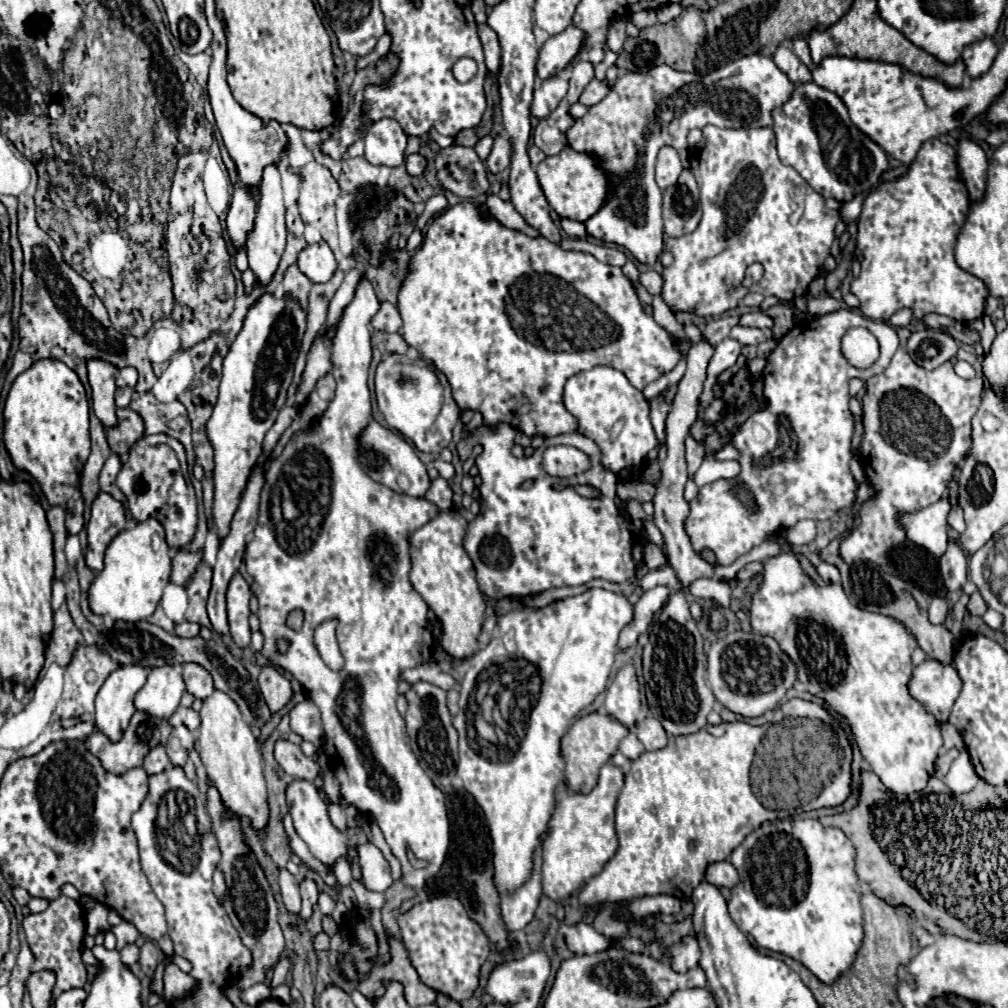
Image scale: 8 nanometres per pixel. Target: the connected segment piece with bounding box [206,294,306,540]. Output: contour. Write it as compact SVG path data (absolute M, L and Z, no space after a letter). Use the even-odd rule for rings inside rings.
M264 294L246 314L244 326L236 340L230 346L230 352L224 358L224 376L220 382L220 396L214 406L214 412L206 424L208 440L214 448L214 528L220 540L224 540L230 532L230 522L240 504L240 496L246 488L248 476L262 454L262 442L266 432L274 426L280 408L286 402L286 392L292 382L292 370L296 362L296 352L300 350L300 338L306 330L306 312L294 300L286 296L276 298L272 294Z

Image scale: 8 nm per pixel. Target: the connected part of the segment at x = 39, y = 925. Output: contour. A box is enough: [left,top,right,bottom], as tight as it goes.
[24,896,86,994]

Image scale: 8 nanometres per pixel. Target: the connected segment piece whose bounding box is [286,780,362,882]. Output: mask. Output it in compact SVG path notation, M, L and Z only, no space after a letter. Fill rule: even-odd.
M294 780L288 786L288 790L286 790L286 800L288 800L288 808L290 808L290 814L292 814L292 820L294 820L294 830L306 842L306 846L312 852L312 856L318 858L326 868L334 868L336 860L346 858L350 862L350 866L352 866L352 878L360 882L362 880L362 870L360 870L360 864L358 864L356 848L352 848L348 844L346 832L338 830L330 822L330 818L328 818L328 806L318 796L318 790L314 790L314 784L306 782L306 780Z

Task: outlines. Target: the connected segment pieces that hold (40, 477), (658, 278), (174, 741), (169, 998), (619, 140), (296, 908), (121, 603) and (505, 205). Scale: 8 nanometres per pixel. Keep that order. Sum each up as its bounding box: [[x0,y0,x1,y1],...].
[[4,360,90,506],[640,270,664,296],[166,724,196,780],[164,964,194,1002],[568,54,792,266],[278,868,300,914],[88,520,170,622],[484,194,540,238]]

